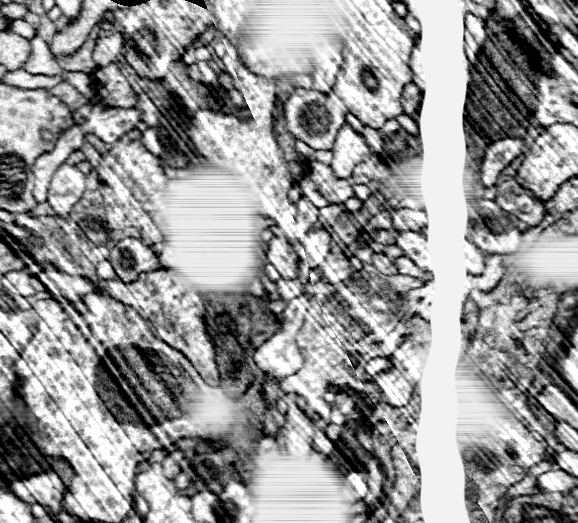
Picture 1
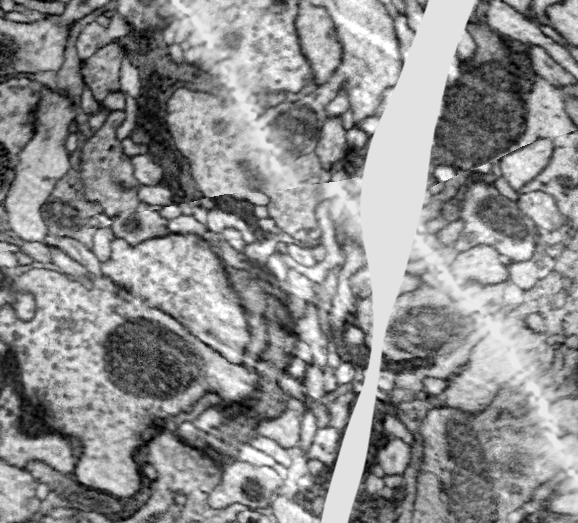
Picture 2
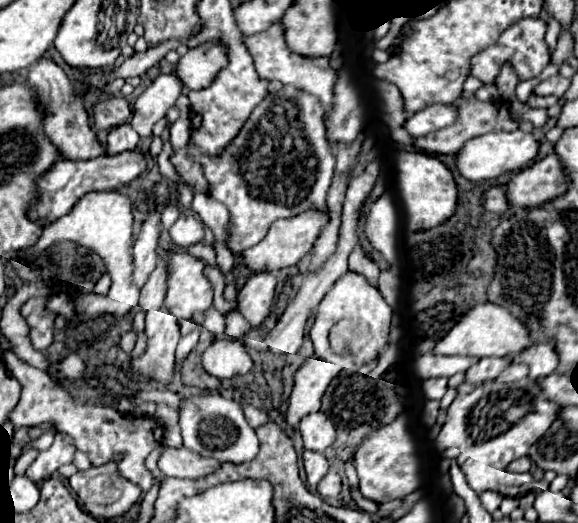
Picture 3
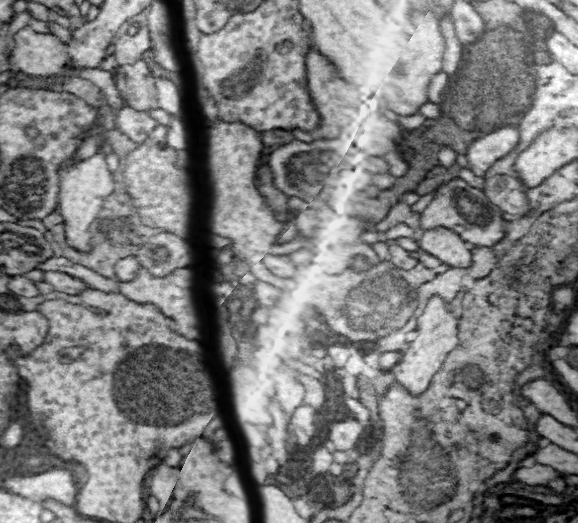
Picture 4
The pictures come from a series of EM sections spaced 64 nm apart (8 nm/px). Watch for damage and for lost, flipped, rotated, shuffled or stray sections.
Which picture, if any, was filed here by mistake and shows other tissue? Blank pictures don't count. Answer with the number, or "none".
3

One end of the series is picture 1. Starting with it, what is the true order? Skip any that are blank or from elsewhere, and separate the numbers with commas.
1, 4, 2

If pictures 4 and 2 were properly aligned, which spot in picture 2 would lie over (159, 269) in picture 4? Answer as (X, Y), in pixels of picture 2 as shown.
(132, 243)

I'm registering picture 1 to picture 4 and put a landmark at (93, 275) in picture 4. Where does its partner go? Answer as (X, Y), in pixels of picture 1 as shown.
(75, 273)

